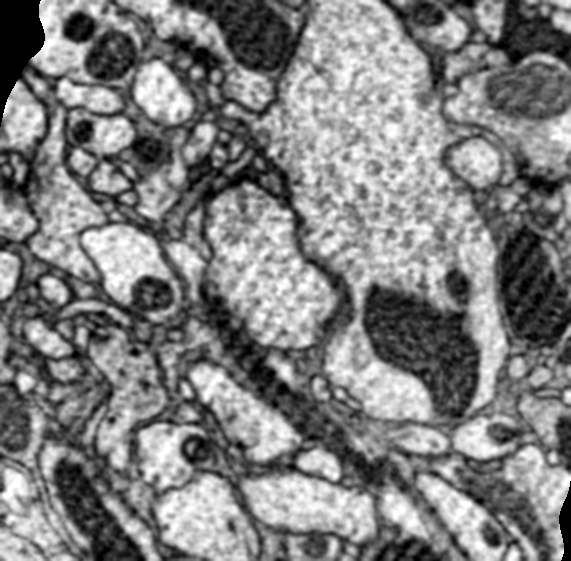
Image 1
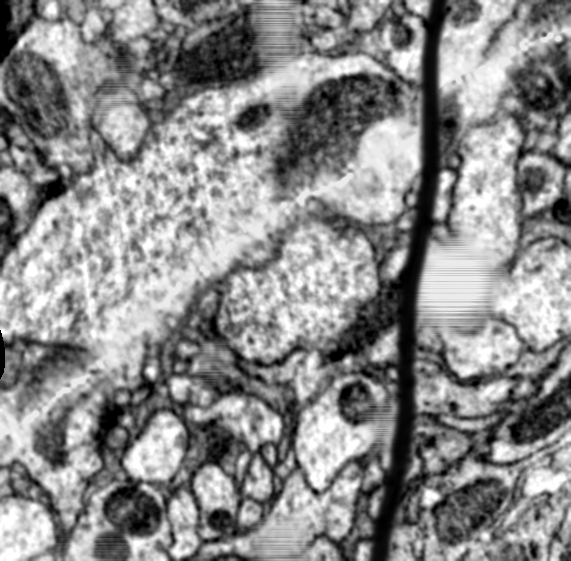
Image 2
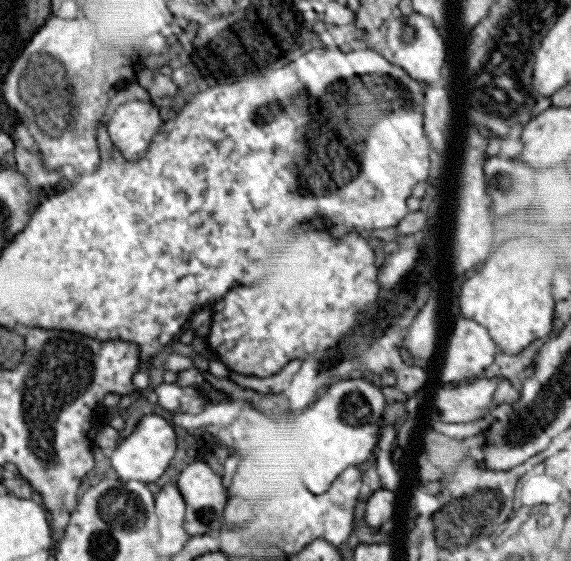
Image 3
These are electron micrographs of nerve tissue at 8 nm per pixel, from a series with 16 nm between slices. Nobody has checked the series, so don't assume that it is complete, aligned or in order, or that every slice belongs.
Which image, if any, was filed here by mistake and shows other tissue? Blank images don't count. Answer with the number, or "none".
none

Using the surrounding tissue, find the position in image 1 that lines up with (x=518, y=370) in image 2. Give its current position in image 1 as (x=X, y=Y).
(x=136, y=481)

